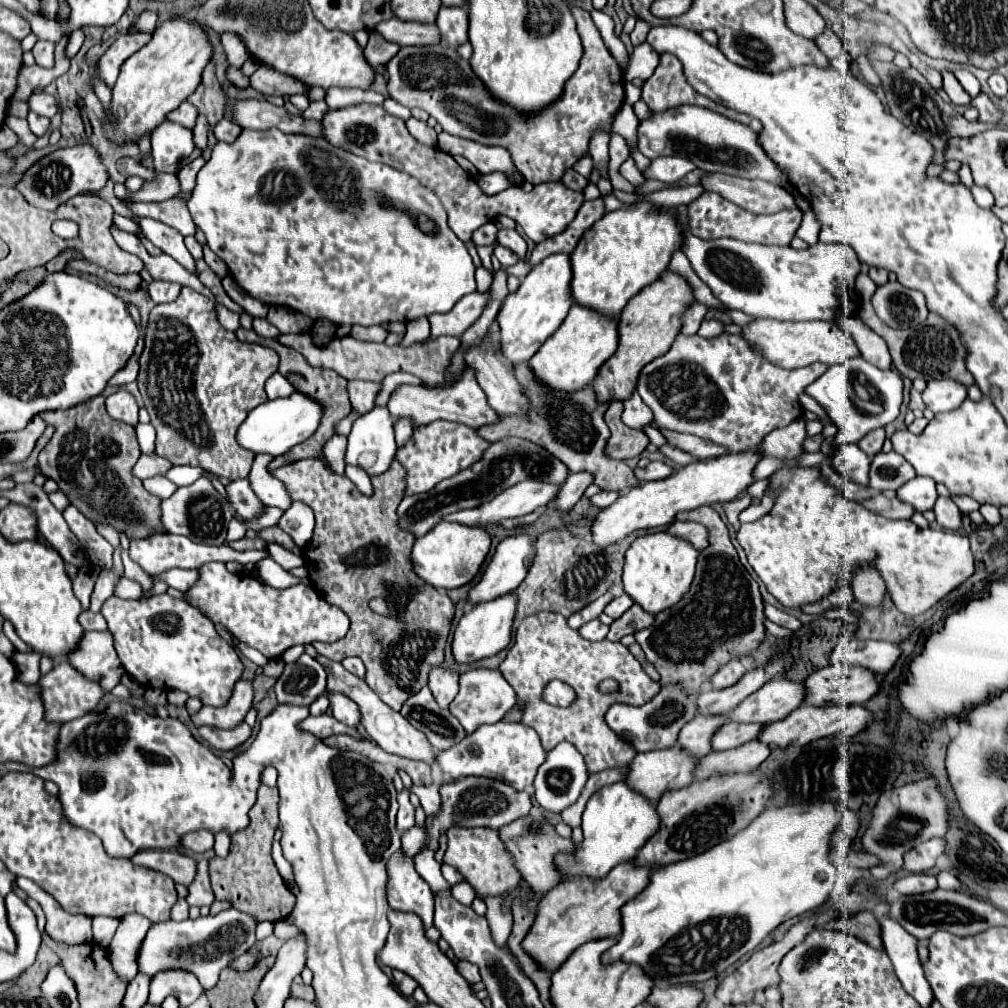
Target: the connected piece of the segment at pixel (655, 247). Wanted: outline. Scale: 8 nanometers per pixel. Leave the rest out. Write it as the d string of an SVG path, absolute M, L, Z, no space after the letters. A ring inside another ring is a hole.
M644 201L606 213L582 235L576 249L570 253L570 297L576 305L614 319L636 293L660 279L672 251L680 245L682 233L672 211L656 213L654 207Z

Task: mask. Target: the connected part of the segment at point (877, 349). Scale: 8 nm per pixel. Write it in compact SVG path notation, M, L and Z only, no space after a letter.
M838 317L836 323L846 331L850 333L856 343L858 343L858 349L862 353L862 357L876 365L878 369L890 369L892 367L892 361L890 361L890 353L886 349L886 343L876 335L872 333L860 317Z

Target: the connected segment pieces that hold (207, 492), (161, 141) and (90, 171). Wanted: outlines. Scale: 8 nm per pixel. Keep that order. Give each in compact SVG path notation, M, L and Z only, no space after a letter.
M200 477L192 485L178 487L172 497L160 501L160 521L166 527L166 531L174 535L184 535L196 543L222 545L226 541L226 531L232 515L232 505L228 505L226 497L218 493L212 481L206 477Z
M164 121L150 139L154 169L158 173L178 173L182 161L188 159L196 147L192 129L176 121Z
M78 145L70 149L58 149L46 155L42 161L38 161L26 171L24 179L18 183L16 189L24 193L24 197L28 197L32 205L52 211L64 201L72 199L74 195L102 189L106 179L108 179L108 173L106 173L106 167L100 163L98 153L90 145Z

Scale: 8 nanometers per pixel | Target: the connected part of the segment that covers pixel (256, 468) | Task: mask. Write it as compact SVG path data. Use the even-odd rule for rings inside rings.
M260 455L254 459L252 471L248 475L248 481L252 485L252 491L256 493L256 497L264 503L264 505L274 505L280 509L288 509L290 501L288 501L288 493L284 489L284 485L280 485L280 481L276 481L268 471L266 465L272 461L272 457L268 455Z

